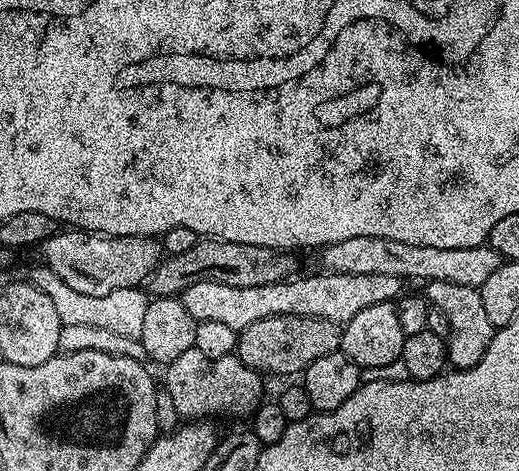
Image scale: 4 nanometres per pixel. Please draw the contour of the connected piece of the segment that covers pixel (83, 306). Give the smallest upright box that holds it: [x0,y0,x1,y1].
[33,267,149,339]

